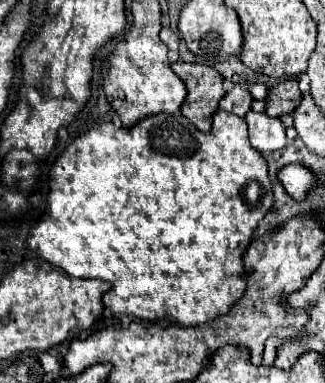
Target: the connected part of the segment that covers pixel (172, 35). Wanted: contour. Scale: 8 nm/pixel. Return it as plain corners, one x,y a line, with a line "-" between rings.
164,26
164,28
160,30
160,40
170,48
170,52
178,52
180,38
178,38
178,34
176,34
170,26

